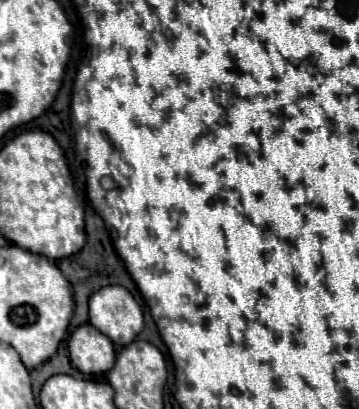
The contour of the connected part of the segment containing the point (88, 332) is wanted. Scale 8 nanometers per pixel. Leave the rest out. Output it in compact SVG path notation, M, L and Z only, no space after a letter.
M90 323L78 327L70 335L68 351L72 365L82 373L102 375L110 371L116 359L112 341L106 335L102 335L96 327L90 327Z

